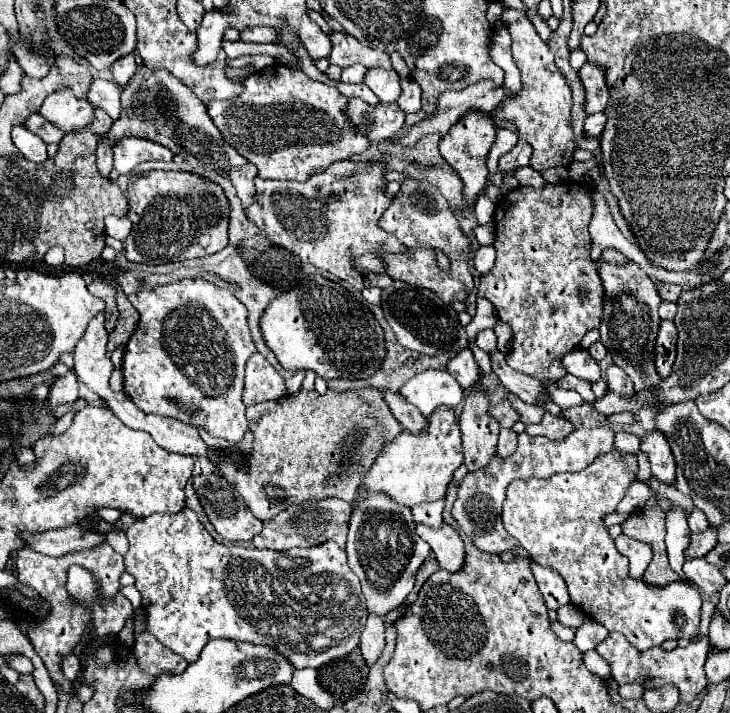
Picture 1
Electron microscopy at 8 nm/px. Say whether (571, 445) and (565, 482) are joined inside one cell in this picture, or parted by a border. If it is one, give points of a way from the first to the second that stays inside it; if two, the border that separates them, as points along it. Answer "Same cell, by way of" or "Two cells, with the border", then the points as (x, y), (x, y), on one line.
Two cells, with the border (511, 484), (513, 481), (534, 476), (547, 478), (555, 473), (579, 472), (586, 469), (598, 456), (603, 456), (612, 450)

